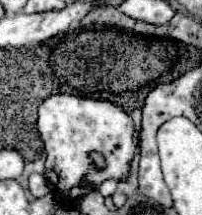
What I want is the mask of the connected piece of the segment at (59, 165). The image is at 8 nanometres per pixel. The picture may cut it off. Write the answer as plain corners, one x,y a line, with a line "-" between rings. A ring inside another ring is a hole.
54,94
46,98
38,108
38,132
48,150
44,176
56,194
66,194
76,186
98,188
104,180
124,182
128,180
132,158
140,144
134,140
134,120
118,104
108,100
80,98
74,94
-
92,152
100,152
104,168
98,168
92,160

